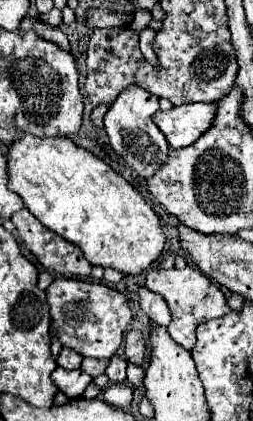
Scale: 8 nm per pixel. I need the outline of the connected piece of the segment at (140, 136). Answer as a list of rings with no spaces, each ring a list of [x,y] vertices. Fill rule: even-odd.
[[[131,85],[115,99],[105,115],[105,131],[109,135],[113,151],[119,153],[129,163],[129,167],[137,171],[137,175],[141,175],[143,179],[149,179],[155,169],[161,167],[169,151],[163,133],[159,133],[159,127],[151,121],[155,111],[159,111],[159,97],[141,89],[139,85]]]

